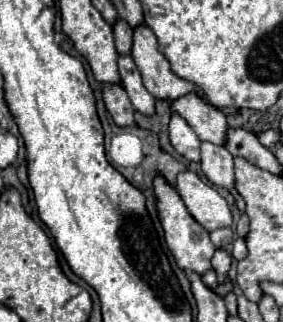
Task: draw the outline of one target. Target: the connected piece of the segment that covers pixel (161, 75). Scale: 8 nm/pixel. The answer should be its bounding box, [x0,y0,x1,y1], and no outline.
[132,26,208,102]

